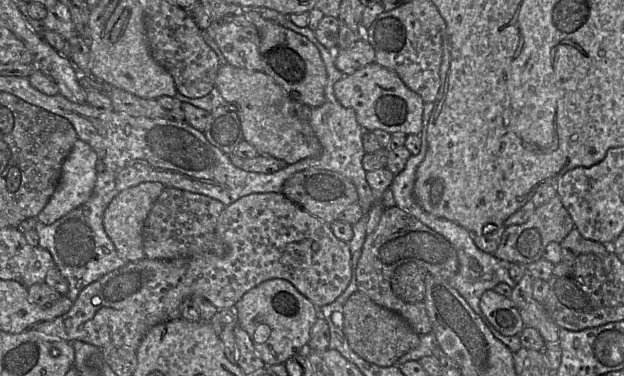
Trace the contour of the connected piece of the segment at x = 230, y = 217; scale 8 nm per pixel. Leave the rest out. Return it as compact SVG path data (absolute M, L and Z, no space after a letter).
M252 193L224 207L217 220L217 233L227 245L227 253L218 257L211 253L173 260L144 258L128 262L124 267L107 273L85 287L71 309L53 320L40 322L30 329L46 336L66 341L80 340L99 348L104 346L130 347L135 350L148 331L160 323L181 318L183 301L200 295L218 310L234 308L250 289L270 279L291 283L318 309L332 303L346 289L352 275L352 259L347 242L339 240L330 226L279 193Z

